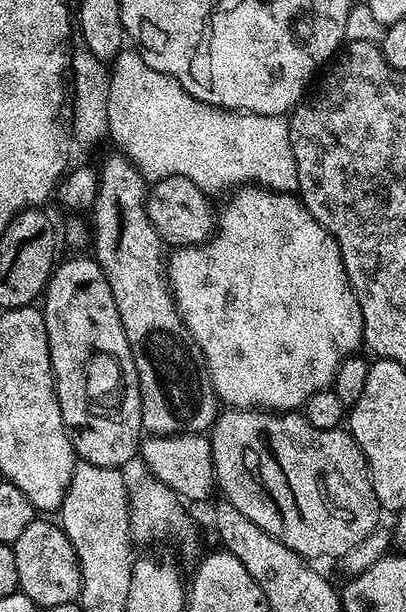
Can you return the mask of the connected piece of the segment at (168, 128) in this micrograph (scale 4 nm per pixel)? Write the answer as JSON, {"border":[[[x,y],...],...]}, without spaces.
{"border":[[[135,50],[135,120],[127,120],[127,159],[148,182],[180,176],[189,178],[189,182],[208,194],[230,193],[240,186],[294,193],[299,187],[286,115],[258,116],[252,112],[214,108],[212,104],[193,98],[171,76],[153,70],[153,66],[143,61],[138,50]]]}

